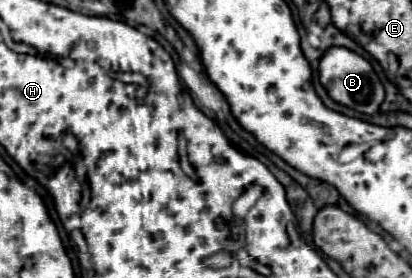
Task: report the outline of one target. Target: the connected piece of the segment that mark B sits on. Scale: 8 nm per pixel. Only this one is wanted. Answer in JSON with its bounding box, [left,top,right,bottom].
[320,47,384,115]

